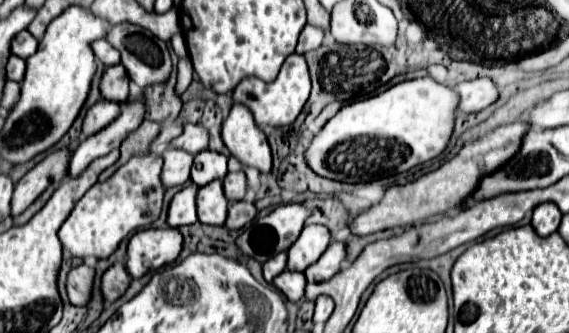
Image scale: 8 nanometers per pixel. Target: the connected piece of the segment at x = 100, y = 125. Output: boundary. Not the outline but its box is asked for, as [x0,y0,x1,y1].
[82,101,120,137]

